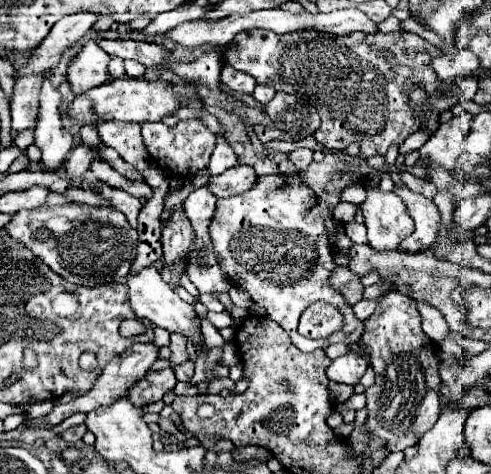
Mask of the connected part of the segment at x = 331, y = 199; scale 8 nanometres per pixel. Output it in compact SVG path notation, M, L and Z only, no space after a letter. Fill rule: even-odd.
M342 151L326 153L318 163L290 175L258 177L250 191L218 199L216 213L210 223L214 251L224 275L242 285L250 297L262 305L272 321L290 333L292 343L302 351L326 349L334 343L352 345L360 339L364 323L354 315L352 307L330 287L330 271L334 271L334 233L326 229L326 221L334 219L332 211L340 203L340 195L350 185L364 185L364 177L352 173L354 165L344 159ZM312 301L326 301L344 315L344 327L322 341L302 337L296 327L302 311Z

